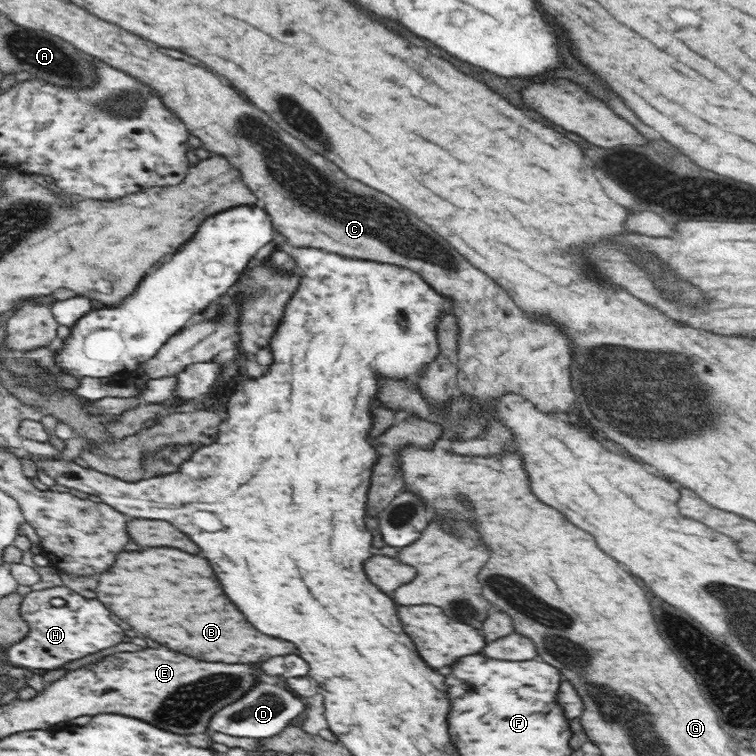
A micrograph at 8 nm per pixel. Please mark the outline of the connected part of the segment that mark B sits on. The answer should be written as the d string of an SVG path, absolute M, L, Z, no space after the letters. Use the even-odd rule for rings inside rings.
M148 548L148 550L142 550L142 552L120 552L118 554L118 560L114 562L114 566L108 572L97 576L97 578L100 578L100 584L97 586L97 599L100 602L104 602L110 608L110 612L114 612L122 620L126 620L138 634L142 634L146 638L152 638L152 640L168 646L170 650L178 650L178 652L182 652L186 656L194 656L194 658L200 658L200 660L206 660L206 662L226 662L226 664L250 664L250 662L264 662L264 660L268 660L272 656L296 654L294 644L290 644L286 640L274 640L270 636L264 636L260 632L254 632L254 626L250 622L246 622L246 618L238 612L238 608L234 608L234 604L224 596L222 586L220 586L216 574L212 572L212 568L208 566L208 562L204 558L186 554L186 552L178 550L178 548Z

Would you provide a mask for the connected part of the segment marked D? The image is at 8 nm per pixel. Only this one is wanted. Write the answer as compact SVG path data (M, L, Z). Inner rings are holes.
M260 682L254 688L254 692L247 693L244 700L237 702L238 704L230 704L227 708L216 712L208 722L208 729L244 739L270 738L280 734L292 721L295 721L300 712L304 712L304 702L298 700L298 697L293 696L288 690Z

